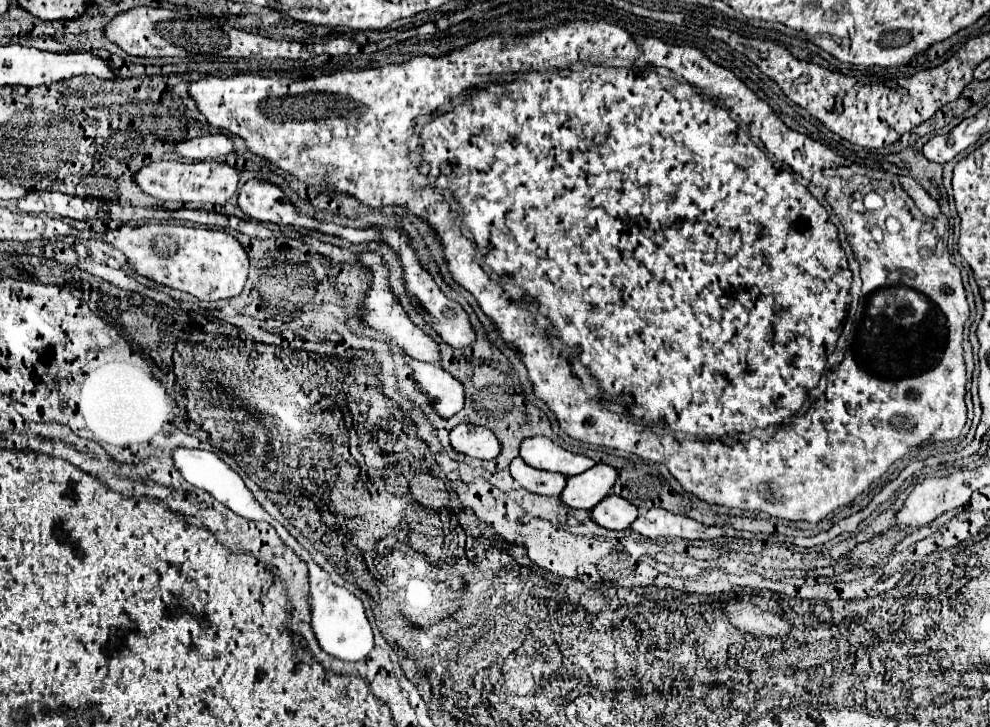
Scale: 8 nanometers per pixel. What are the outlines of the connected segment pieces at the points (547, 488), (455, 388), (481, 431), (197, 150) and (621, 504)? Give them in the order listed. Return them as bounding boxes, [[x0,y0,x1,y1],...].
[[509,456,567,496],[403,356,463,418],[449,424,501,460],[173,134,233,160],[591,494,637,530]]

